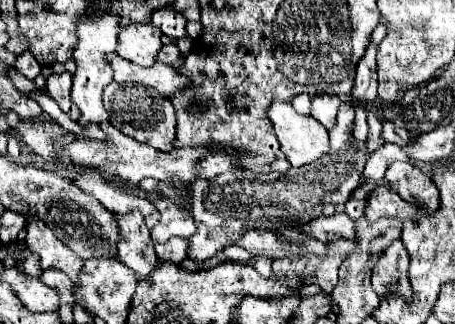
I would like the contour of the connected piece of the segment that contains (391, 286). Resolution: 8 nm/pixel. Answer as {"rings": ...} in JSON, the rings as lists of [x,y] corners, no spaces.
{"rings":[[[398,239],[383,250],[379,260],[373,266],[373,288],[379,296],[387,296],[389,292],[405,294],[409,298],[411,284],[407,278],[407,266],[409,266],[409,254],[403,242]]]}

